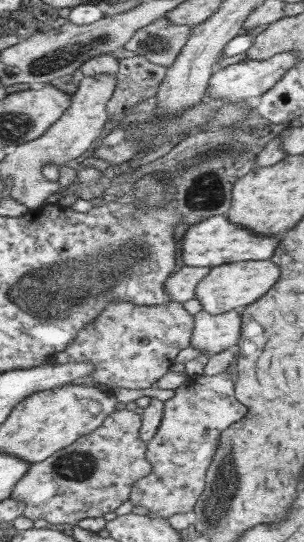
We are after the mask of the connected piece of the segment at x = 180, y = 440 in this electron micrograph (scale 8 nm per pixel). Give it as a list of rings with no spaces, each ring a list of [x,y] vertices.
[[[226,371],[215,375],[189,376],[188,380],[175,390],[174,396],[164,401],[162,424],[146,448],[146,459],[152,466],[151,472],[133,484],[129,496],[133,506],[144,506],[148,512],[166,518],[194,510],[196,502],[204,492],[206,471],[210,468],[212,457],[217,451],[222,431],[227,429],[230,424],[238,422],[240,418],[244,418],[246,412],[248,412],[248,408],[244,404],[240,404],[235,396],[235,383],[232,375]]]

